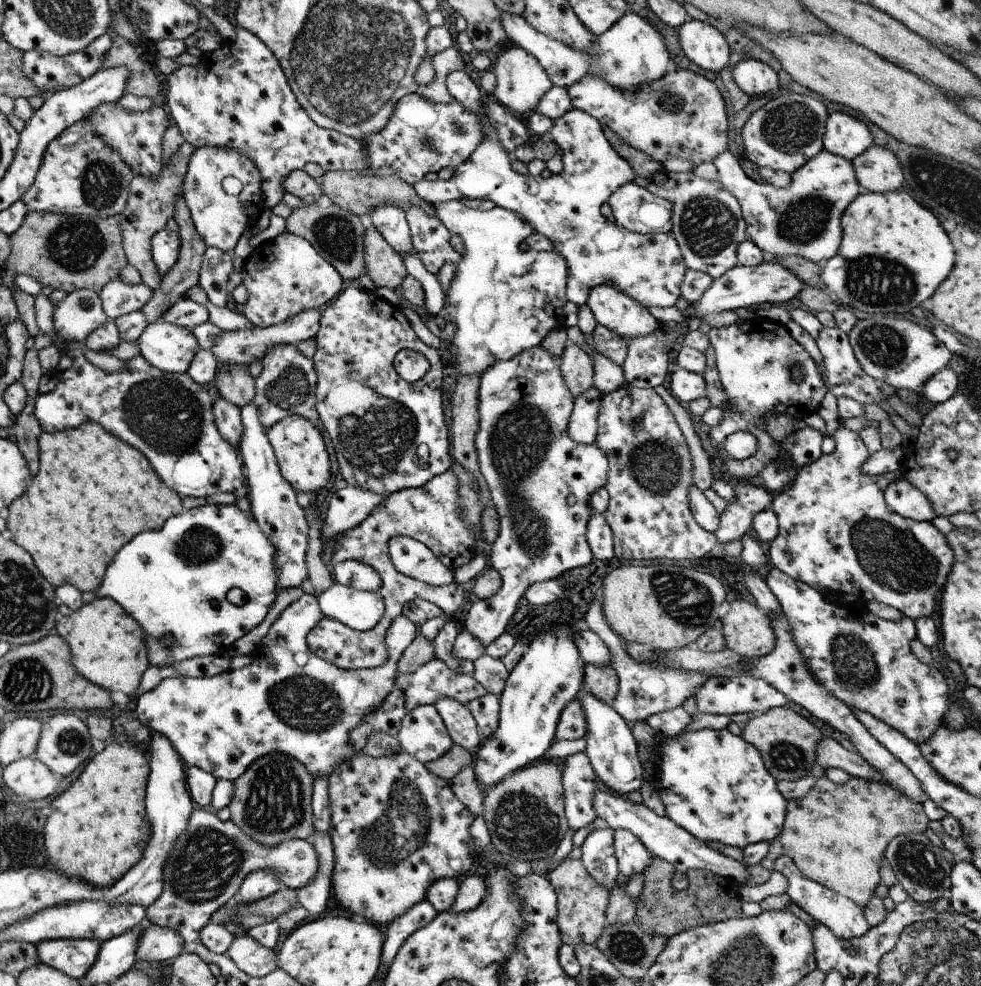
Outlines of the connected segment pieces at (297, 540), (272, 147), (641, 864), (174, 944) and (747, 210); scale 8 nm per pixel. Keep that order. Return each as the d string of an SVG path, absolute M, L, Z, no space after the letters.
M255 398L248 402L242 411L243 434L239 448L245 460L247 486L250 487L248 496L251 514L259 528L271 538L277 548L277 567L279 568L279 588L300 587L306 578L304 556L308 550L308 520L304 510L296 502L294 488L283 478L275 458L274 448L267 438L267 428L261 421L259 406Z
M236 29L236 38L234 40L223 40L222 44L212 52L203 53L202 58L196 64L196 66L180 66L178 70L165 78L166 94L163 97L163 105L166 107L166 112L173 124L180 130L185 142L192 144L194 147L214 147L214 148L230 148L230 150L238 150L240 154L248 156L252 159L252 162L256 163L256 166L260 169L260 178L262 178L262 198L266 199L265 208L272 209L273 206L282 200L283 194L286 192L284 188L284 182L287 181L290 173L294 173L295 170L302 169L308 162L314 162L320 164L325 171L341 171L341 170L356 170L362 175L368 173L368 160L366 160L366 154L364 154L363 143L359 139L346 136L336 130L328 130L323 127L319 127L315 122L312 122L311 115L300 106L299 100L296 98L294 91L291 89L291 85L287 82L287 75L284 74L283 67L280 66L279 59L275 54L272 54L271 49L266 43L262 42L255 34L252 34L246 29Z
M617 829L614 832L614 849L619 872L631 878L649 867L654 858L643 843L628 830Z
M150 923L142 932L137 960L172 964L185 950L185 940L178 931Z
M822 149L814 158L804 163L804 166L791 173L791 181L783 189L773 184L758 182L750 179L730 151L722 152L716 156L712 163L717 168L720 182L726 190L738 200L742 209L742 216L746 221L747 236L768 258L784 258L784 256L797 256L806 260L823 263L838 254L842 242L843 228L841 218L846 208L856 196L860 195L859 182L851 161Z

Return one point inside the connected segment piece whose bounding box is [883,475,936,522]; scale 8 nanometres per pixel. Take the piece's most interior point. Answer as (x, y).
(902, 497)

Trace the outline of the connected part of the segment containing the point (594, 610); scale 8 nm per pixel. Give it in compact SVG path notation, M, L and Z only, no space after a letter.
M590 600L589 604L590 609L585 614L585 626L598 634L608 646L611 655L611 667L619 678L618 693L612 702L611 708L616 710L628 724L632 725L636 721L646 722L654 714L681 707L685 700L696 694L696 691L704 682L717 676L716 674L690 672L683 669L660 670L650 665L635 662L625 650L625 645L629 642L613 632L608 622L604 622L603 615L605 613L600 602Z

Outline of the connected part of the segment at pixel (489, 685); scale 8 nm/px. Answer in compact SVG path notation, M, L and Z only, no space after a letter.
M483 655L474 663L473 678L484 686L487 693L494 694L496 697L504 691L509 671L504 667L500 659L492 656Z

